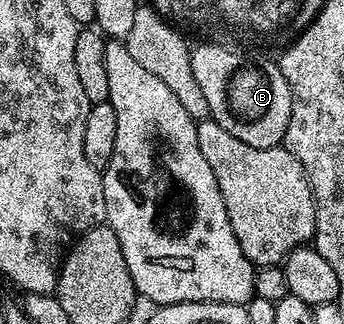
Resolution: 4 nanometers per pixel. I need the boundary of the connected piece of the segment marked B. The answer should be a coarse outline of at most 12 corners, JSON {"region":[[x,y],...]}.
{"region":[[224,42],[191,48],[210,119],[283,144],[291,87],[278,63]]}

